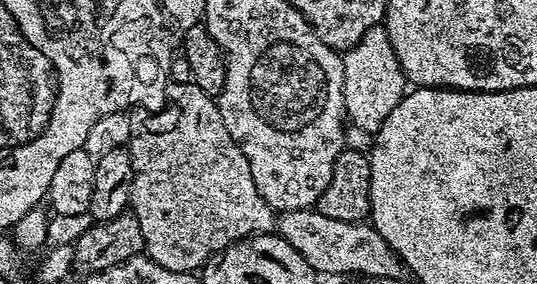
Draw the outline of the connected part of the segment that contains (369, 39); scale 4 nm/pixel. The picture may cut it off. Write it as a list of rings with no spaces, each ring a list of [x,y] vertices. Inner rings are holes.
[[[383,24],[373,26],[365,30],[361,42],[357,42],[352,48],[342,53],[343,57],[343,97],[345,98],[345,116],[351,120],[363,132],[374,134],[379,131],[380,126],[393,114],[393,106],[397,106],[405,95],[405,77],[397,62],[397,54],[389,42],[389,34]]]

